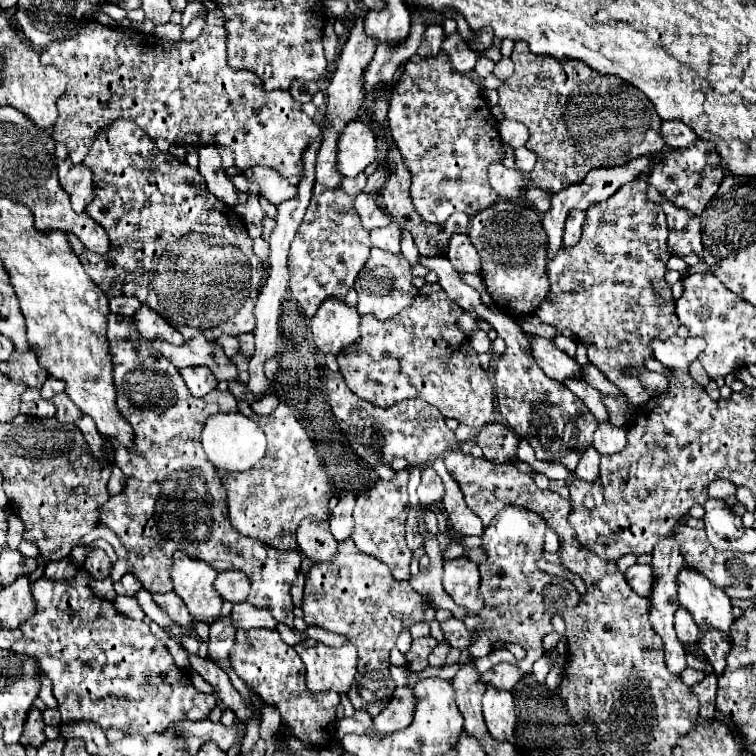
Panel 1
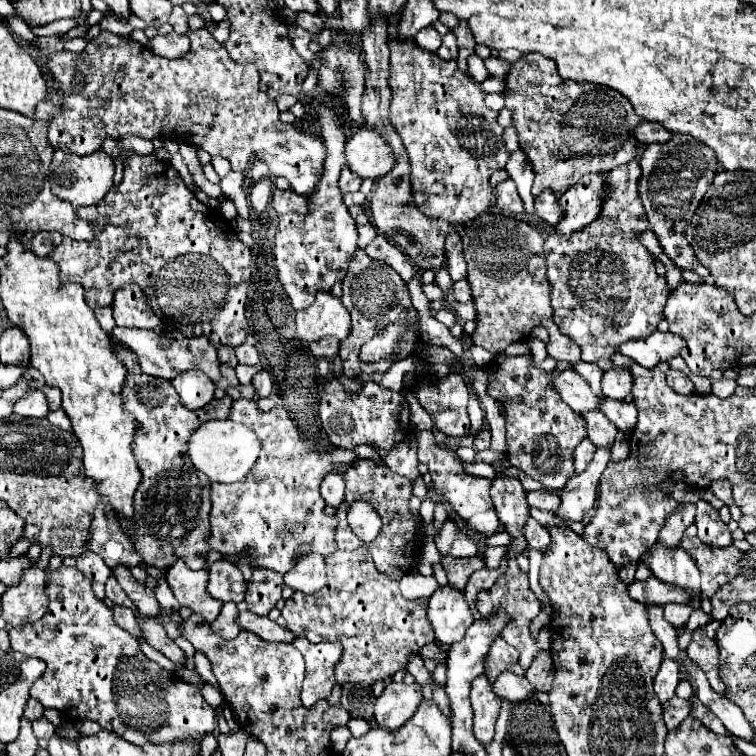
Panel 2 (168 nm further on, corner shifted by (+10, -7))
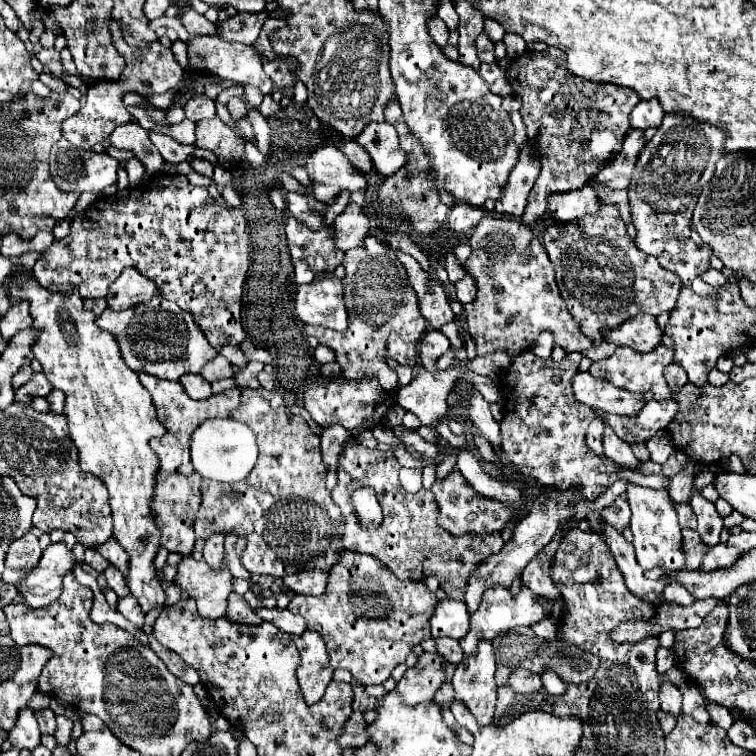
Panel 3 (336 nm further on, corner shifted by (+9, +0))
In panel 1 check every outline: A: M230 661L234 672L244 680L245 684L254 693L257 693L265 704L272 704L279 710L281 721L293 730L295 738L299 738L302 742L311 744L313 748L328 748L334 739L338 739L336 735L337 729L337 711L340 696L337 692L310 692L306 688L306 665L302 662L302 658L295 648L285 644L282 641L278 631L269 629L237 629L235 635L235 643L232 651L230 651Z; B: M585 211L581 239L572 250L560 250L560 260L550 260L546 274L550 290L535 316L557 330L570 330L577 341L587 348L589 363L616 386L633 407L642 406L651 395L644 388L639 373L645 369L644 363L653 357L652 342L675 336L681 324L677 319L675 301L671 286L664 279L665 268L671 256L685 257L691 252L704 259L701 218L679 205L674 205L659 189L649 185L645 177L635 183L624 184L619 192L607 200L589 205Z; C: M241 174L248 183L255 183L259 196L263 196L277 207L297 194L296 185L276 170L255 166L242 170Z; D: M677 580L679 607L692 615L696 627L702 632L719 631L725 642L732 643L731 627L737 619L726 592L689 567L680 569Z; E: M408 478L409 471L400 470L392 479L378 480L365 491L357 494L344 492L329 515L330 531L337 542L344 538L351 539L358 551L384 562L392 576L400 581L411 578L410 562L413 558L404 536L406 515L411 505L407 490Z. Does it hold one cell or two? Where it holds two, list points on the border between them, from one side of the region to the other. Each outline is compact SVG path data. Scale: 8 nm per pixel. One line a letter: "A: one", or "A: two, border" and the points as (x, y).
A: one
B: two, border (649, 185), (644, 194), (663, 209), (668, 229), (666, 250), (671, 255)
C: one
D: one
E: two, border (356, 494), (352, 508), (352, 519), (354, 522), (349, 535), (350, 538)

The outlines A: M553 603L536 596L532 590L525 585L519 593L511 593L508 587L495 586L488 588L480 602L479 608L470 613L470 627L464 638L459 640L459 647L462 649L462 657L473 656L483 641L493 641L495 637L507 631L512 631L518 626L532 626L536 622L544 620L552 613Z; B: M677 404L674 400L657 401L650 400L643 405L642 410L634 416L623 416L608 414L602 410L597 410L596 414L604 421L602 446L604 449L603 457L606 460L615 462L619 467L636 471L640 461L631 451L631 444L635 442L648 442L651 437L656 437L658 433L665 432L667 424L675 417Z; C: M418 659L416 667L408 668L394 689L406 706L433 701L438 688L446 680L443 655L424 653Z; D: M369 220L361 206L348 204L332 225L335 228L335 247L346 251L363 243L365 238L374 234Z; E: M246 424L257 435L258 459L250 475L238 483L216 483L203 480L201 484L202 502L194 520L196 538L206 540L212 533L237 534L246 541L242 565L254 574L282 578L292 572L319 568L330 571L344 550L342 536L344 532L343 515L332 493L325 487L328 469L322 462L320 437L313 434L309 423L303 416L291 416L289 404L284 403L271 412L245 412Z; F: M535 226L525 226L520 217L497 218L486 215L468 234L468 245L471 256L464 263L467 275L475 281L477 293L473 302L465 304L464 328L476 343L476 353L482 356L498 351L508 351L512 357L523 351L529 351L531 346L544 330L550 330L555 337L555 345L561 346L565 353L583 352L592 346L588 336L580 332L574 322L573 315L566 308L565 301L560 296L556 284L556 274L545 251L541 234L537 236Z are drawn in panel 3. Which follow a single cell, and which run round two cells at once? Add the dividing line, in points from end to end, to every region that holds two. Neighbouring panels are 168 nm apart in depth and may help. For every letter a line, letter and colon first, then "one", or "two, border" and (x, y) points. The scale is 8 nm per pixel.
A: one
B: two, border (604, 421), (622, 439), (630, 444)
C: one
D: one
E: one
F: one

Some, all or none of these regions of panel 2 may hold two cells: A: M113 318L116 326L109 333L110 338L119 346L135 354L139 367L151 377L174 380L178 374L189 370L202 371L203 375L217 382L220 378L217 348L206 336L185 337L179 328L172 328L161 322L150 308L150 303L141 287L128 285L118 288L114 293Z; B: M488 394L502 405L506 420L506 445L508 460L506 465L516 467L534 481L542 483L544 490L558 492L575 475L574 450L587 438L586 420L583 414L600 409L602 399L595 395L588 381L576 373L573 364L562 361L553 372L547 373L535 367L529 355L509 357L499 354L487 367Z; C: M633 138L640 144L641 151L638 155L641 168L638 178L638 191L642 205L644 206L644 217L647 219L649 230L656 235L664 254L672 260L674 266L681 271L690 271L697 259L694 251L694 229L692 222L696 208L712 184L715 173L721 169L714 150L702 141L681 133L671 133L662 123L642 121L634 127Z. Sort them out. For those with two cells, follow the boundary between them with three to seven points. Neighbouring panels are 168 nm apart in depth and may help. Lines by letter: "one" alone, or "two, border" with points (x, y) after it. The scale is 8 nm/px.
A: two, border (161, 323), (153, 328), (116, 326)
B: two, border (572, 368), (564, 369), (552, 383), (560, 398), (573, 410), (582, 414)
C: two, border (672, 133), (664, 142), (651, 142), (641, 145)

